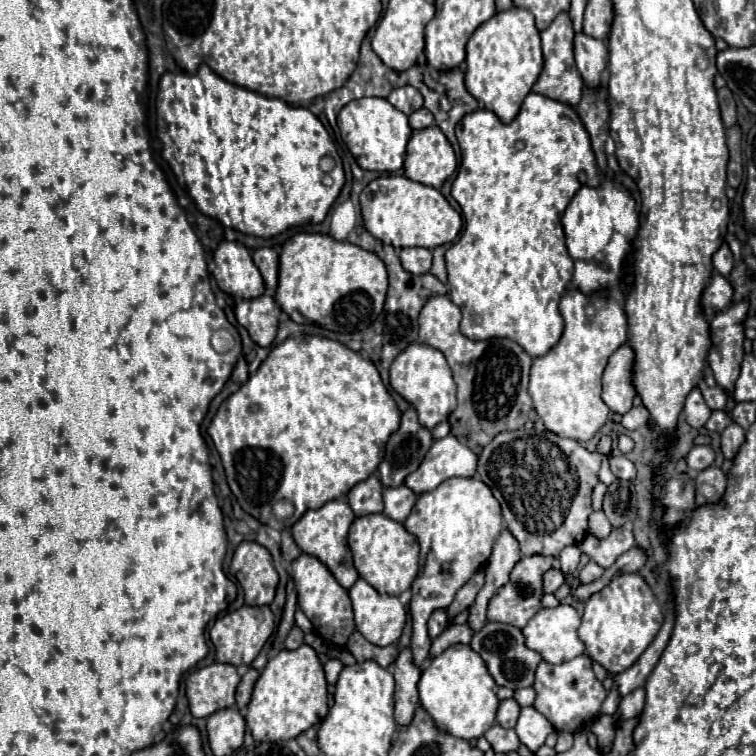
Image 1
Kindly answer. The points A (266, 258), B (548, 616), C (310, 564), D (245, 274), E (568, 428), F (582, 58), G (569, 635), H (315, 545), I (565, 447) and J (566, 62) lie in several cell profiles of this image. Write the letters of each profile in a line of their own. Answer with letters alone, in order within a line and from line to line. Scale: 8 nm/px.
A
B G
C
D
E
F
H
I
J

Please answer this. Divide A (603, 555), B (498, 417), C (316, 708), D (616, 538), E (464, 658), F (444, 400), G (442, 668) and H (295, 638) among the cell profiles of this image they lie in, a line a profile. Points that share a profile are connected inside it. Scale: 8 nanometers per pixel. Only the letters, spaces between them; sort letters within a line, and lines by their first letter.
A D
B
C
E G
F
H

